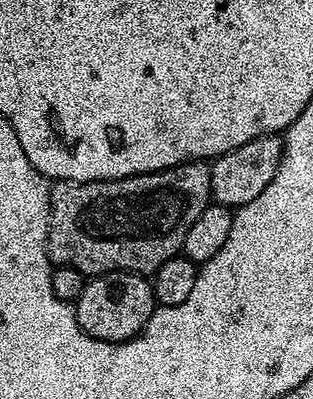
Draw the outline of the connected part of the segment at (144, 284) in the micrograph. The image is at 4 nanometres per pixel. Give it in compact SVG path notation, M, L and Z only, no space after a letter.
M124 272L102 273L99 277L90 278L73 304L79 326L89 335L102 341L128 341L131 337L138 337L140 331L149 323L149 319L157 307L150 280L142 273Z

